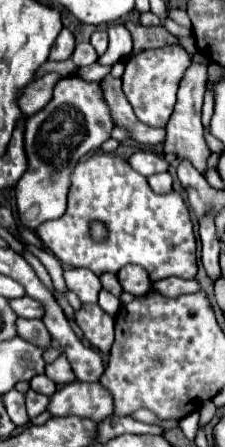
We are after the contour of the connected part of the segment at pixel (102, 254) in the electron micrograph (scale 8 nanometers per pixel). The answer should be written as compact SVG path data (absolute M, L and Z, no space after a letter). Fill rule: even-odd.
M95 153L87 161L81 161L71 175L69 203L67 213L57 221L47 221L37 229L37 235L45 243L53 255L69 267L85 267L91 269L97 277L103 273L117 273L127 263L141 265L147 269L151 281L165 277L183 277L193 279L197 275L197 257L195 257L195 235L189 209L183 197L175 191L169 195L155 195L143 175L139 175L127 159L109 153ZM93 221L101 221L107 227L107 239L103 243L95 241L89 235L89 227Z

